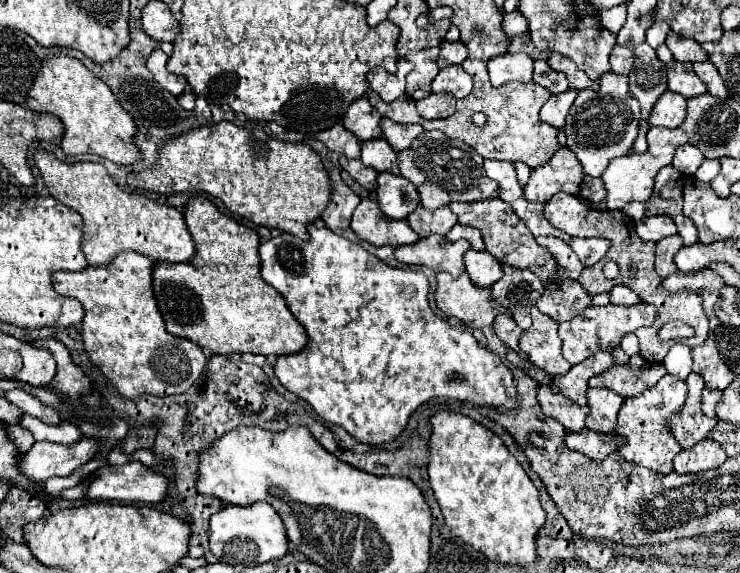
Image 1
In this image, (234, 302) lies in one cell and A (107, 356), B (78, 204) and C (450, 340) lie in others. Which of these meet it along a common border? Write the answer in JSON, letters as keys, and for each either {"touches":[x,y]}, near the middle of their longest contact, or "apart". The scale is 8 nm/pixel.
{"A":{"touches":[164,321]},"B":{"touches":[190,238]},"C":{"touches":[285,301]}}

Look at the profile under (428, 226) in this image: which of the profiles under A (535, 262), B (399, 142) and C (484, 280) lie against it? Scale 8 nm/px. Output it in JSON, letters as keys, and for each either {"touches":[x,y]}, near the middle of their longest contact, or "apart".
{"A":{"touches":[453,213]},"B":"apart","C":"apart"}

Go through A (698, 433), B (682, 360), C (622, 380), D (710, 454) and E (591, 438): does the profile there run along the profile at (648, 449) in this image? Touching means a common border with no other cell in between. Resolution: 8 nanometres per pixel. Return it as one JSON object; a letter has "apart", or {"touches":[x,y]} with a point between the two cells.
{"A":{"touches":[669,432]},"B":{"touches":[676,376]},"C":{"touches":[646,388]},"D":{"touches":[673,459]},"E":{"touches":[621,437]}}

